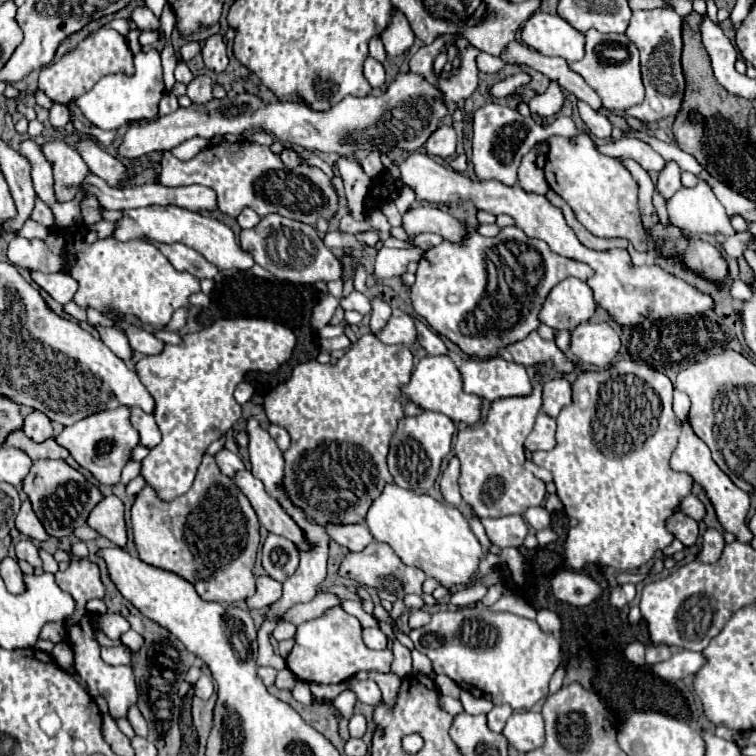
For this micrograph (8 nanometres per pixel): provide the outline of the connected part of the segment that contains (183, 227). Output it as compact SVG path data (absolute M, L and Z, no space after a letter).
M148 205L142 209L124 209L122 219L114 225L114 239L118 241L130 241L130 239L150 239L156 243L184 243L196 251L200 251L210 263L214 263L220 269L244 269L248 271L254 265L252 255L242 251L242 247L236 241L236 235L230 227L220 223L218 219L186 211L174 205Z

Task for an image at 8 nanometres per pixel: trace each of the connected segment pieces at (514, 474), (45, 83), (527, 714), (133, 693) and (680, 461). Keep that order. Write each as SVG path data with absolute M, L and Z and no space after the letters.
M532 375L534 391L528 397L506 397L492 403L488 417L480 427L466 427L456 437L456 455L460 459L460 493L462 499L472 507L474 515L484 517L504 517L518 513L534 505L542 505L546 497L544 483L524 469L524 439L534 427L534 419L542 405L540 375Z
M98 29L84 41L80 41L70 53L66 53L60 61L46 65L40 71L38 85L40 89L54 101L54 103L70 103L78 95L90 91L98 83L98 75L108 75L112 73L123 72L126 75L134 73L133 63L129 63L129 55L121 53L130 53L126 37L120 35L118 31L112 29Z
M514 711L502 731L518 751L532 751L544 743L544 721L536 711Z
M86 621L86 631L80 629L80 635L78 635L78 637L68 637L68 639L70 639L70 645L72 645L72 649L74 649L76 673L86 681L88 693L90 693L90 695L102 695L102 697L108 701L108 709L110 709L110 715L112 715L114 719L126 717L130 705L136 705L136 701L138 701L138 691L136 691L132 667L128 667L128 665L112 667L112 665L106 665L106 663L100 659L100 647L98 647L98 643L96 643L94 637L92 637L92 627L88 625L88 621Z
M684 421L684 425L682 425L682 435L680 435L680 441L678 441L676 451L672 453L670 467L672 467L674 471L688 473L694 483L702 485L702 489L706 491L708 501L710 501L712 507L714 507L716 519L720 521L720 525L724 527L724 531L732 533L732 535L736 537L736 541L740 541L740 543L744 543L744 545L748 545L748 543L752 541L754 535L750 533L750 529L748 529L748 525L746 525L746 515L748 515L748 509L750 509L750 497L748 497L748 493L742 491L742 489L738 489L738 487L730 481L730 477L712 461L710 449L694 435L694 431L692 431L692 427L690 427L688 421Z

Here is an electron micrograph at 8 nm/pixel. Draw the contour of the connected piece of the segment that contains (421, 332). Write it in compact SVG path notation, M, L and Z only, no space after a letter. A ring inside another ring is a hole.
M416 321L416 329L418 329L418 343L420 343L420 347L426 349L428 355L446 355L448 353L446 345L438 333L432 333L432 329L428 329L422 321Z

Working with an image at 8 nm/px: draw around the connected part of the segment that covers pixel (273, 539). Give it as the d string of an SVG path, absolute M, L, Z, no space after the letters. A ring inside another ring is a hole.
M268 535L262 547L262 567L276 581L286 581L298 569L298 549L292 541L280 535Z

